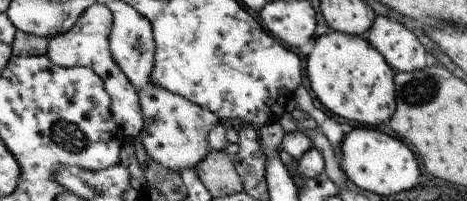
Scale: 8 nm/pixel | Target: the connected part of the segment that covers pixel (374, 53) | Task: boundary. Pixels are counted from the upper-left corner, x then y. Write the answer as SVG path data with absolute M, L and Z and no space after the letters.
M339 31L321 35L315 39L313 51L307 55L305 70L311 90L327 112L345 118L350 124L377 128L395 112L395 70L365 36L351 36Z

